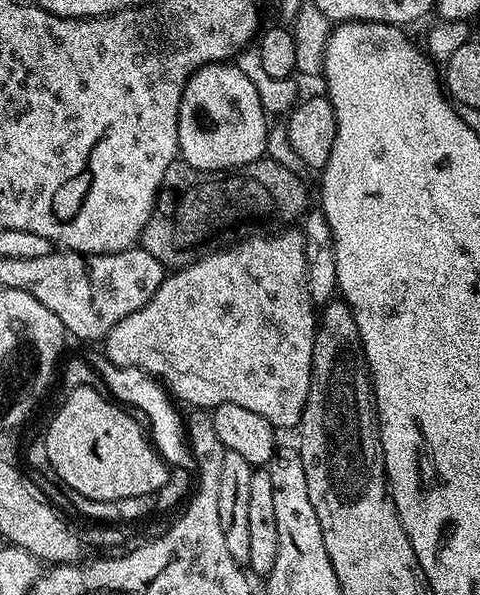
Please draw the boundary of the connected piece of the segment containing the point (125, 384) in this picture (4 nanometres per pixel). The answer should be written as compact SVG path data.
M96 349L84 352L83 357L98 371L103 379L106 390L118 401L130 408L137 407L149 420L153 421L156 427L161 430L152 432L151 440L156 446L156 450L162 456L165 463L177 468L178 470L194 470L195 458L187 442L187 435L184 430L165 431L169 425L182 424L182 414L179 415L175 409L176 404L167 389L154 376L147 376L135 367L121 367L113 365L107 355L102 350Z

